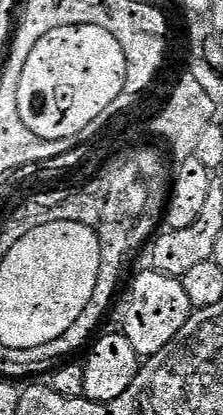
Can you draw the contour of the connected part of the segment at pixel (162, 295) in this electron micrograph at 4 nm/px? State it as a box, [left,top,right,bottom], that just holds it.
[122,270,193,358]

